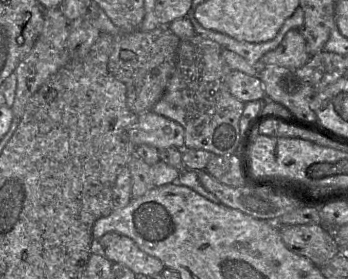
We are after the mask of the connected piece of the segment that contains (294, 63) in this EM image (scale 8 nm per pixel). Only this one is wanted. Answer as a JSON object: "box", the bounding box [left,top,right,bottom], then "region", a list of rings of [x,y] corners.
{"box":[260,30,310,68],"region":[[[289,30],[280,45],[260,59],[260,66],[299,68],[304,66],[310,55],[299,30]]]}

